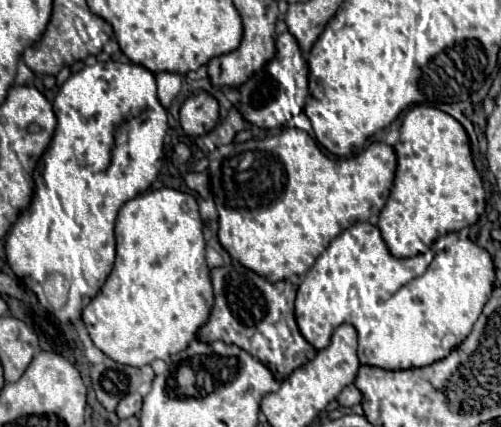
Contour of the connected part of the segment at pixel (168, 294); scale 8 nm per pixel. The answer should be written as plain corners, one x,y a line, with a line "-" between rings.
161,188
141,194
123,204
115,226
117,260
101,290
83,308
81,320
93,344
111,360
127,366
147,366
153,360
169,358
187,348
197,330
207,322
213,306
213,286
205,262
203,222
197,200
191,194

